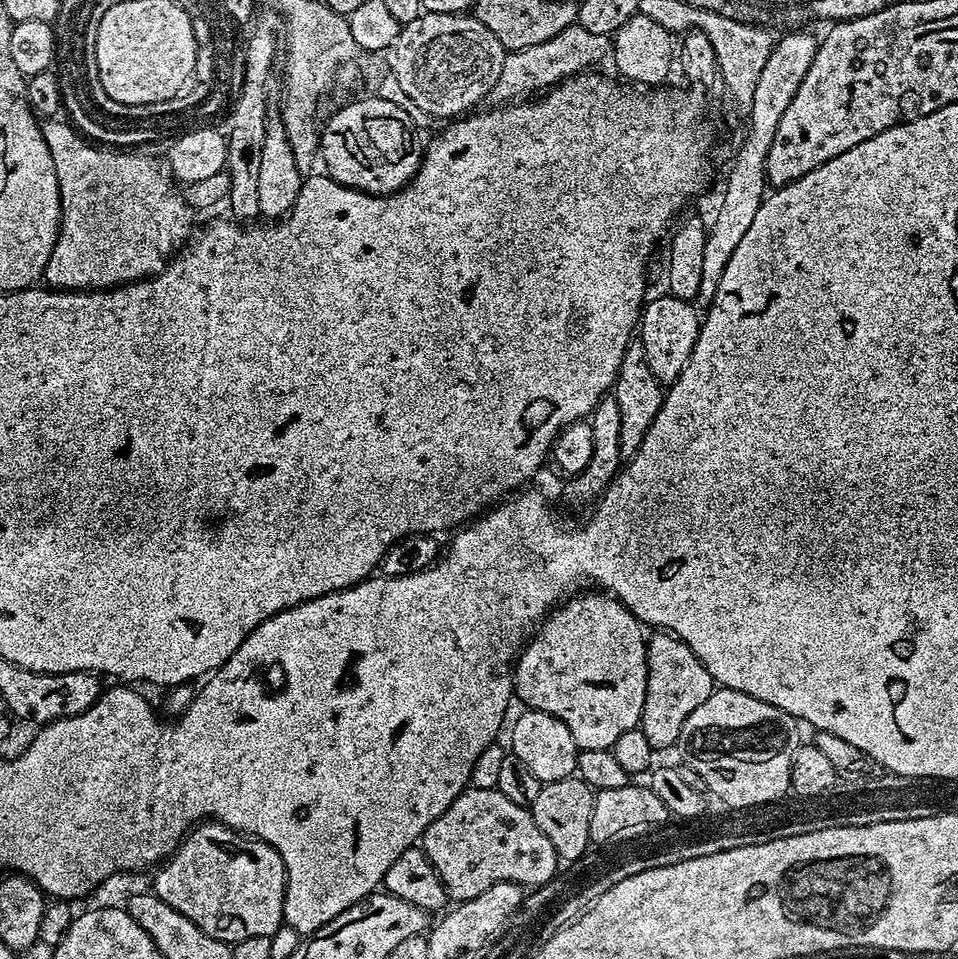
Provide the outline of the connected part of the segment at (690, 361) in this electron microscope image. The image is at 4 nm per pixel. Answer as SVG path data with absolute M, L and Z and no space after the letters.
M664 294L661 300L656 300L653 304L651 301L650 311L642 322L642 348L646 353L648 368L654 374L657 384L661 386L678 383L684 375L689 375L693 367L696 349L702 339L702 316L696 313L696 308L695 303L680 300L671 294Z

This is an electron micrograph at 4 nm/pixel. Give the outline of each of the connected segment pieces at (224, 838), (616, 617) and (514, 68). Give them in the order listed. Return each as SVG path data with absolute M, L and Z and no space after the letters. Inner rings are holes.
M201 822L155 869L151 891L206 934L225 942L273 936L284 924L288 872L274 846L219 822Z
M603 590L591 591L569 595L537 627L514 665L514 692L531 711L545 712L566 722L570 734L574 734L577 749L610 750L622 734L639 725L644 715L644 699L648 694L648 642L645 625L623 602Z
M577 22L542 46L532 46L521 52L508 52L500 79L500 88L508 99L505 101L516 102L521 98L535 97L556 87L562 80L599 69L596 67L610 56L609 45L607 48L604 44L607 44L605 37L594 34L583 23Z

